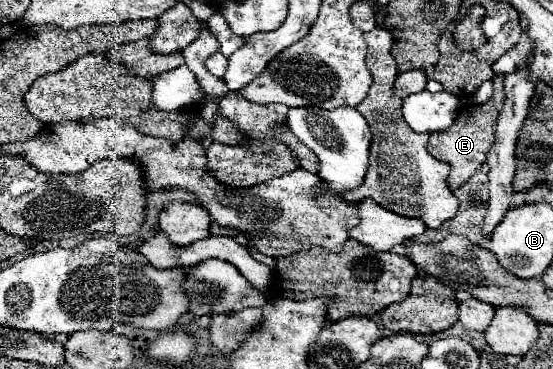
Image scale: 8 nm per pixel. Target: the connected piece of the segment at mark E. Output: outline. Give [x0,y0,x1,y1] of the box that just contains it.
[427,75,503,189]

